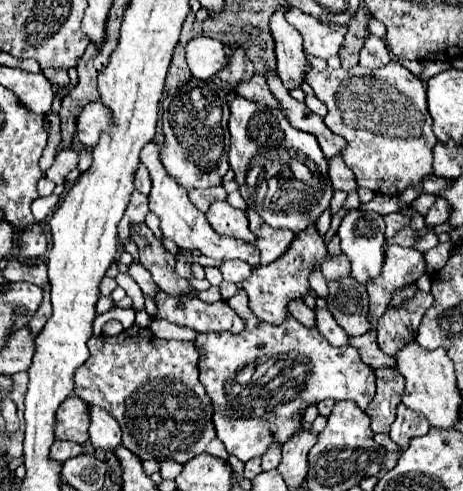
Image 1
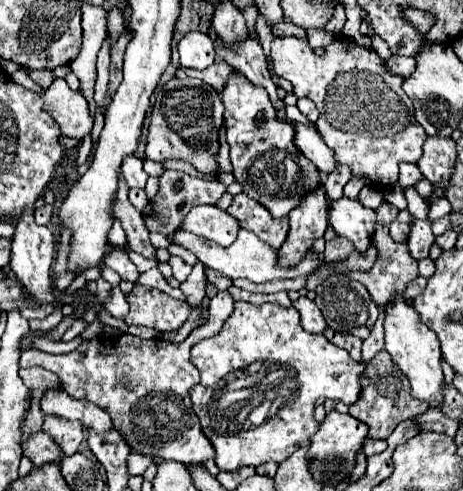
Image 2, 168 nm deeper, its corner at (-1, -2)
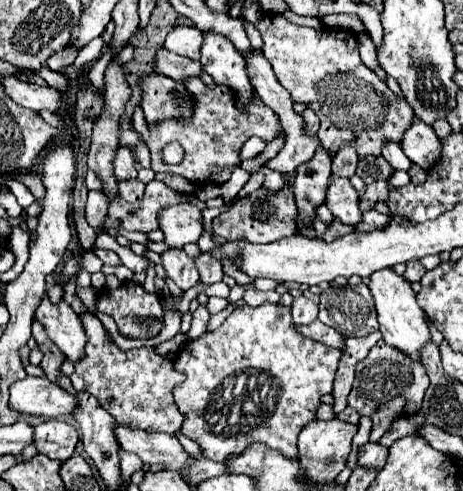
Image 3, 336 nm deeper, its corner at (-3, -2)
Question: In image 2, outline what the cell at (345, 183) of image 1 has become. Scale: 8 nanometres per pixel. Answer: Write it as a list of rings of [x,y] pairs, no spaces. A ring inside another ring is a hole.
[[[293,123],[297,131],[297,147],[301,153],[319,169],[321,173],[329,175],[337,169],[337,161],[333,159],[333,151],[325,145],[321,135],[313,127],[301,127],[299,123]]]

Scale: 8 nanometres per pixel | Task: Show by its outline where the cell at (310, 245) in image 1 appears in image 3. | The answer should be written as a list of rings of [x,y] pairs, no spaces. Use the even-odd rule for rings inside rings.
[[[317,147],[311,161],[297,167],[297,177],[293,183],[293,193],[299,209],[299,223],[311,225],[315,209],[325,201],[325,189],[331,181],[331,153],[323,147]]]

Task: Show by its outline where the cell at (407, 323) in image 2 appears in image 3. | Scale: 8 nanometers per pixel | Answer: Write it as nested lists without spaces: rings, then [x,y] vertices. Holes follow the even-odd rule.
[[[379,269],[375,271],[371,277],[369,277],[369,283],[367,283],[371,295],[373,295],[373,301],[375,301],[375,309],[377,309],[377,321],[379,321],[379,331],[383,335],[383,339],[405,351],[407,355],[411,355],[413,359],[419,359],[419,349],[431,339],[429,337],[429,329],[427,329],[427,321],[425,321],[425,313],[423,309],[417,305],[417,299],[415,299],[415,293],[411,289],[411,285],[401,277],[397,275],[393,269]]]

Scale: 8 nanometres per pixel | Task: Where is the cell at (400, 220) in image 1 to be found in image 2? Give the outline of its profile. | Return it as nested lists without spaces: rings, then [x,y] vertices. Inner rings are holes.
[[[381,203],[377,207],[377,221],[383,227],[389,227],[397,219],[397,215],[399,215],[399,209],[395,205],[391,205],[391,203]]]

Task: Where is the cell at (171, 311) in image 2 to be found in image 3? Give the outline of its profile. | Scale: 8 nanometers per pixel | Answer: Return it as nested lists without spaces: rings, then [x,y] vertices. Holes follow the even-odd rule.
[[[121,283],[121,287],[117,289],[101,289],[97,293],[95,299],[95,307],[99,313],[107,313],[115,319],[117,329],[123,337],[131,337],[131,339],[151,339],[155,337],[161,327],[163,327],[163,309],[161,309],[161,301],[159,295],[151,295],[147,293],[141,285],[137,283]]]

